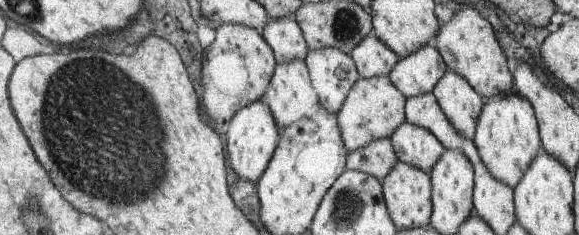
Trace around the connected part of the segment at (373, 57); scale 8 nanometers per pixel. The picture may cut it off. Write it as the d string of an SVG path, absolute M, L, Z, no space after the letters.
M369 34L349 54L363 79L388 77L398 64L399 56L375 34Z

